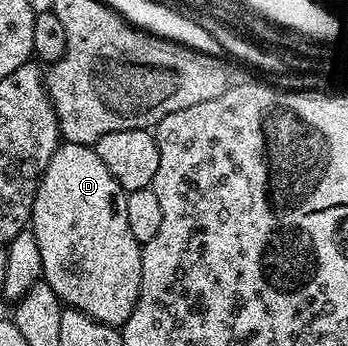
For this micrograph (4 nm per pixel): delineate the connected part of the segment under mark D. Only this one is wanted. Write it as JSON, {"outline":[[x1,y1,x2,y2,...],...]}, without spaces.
{"outline":[[63,141,52,160,48,160,48,168,38,182,29,224,36,236,36,244,40,244,43,279,52,292,56,292,58,299,69,309,84,312,97,322,115,328,123,326,128,316,132,316,132,308,136,308,140,294,142,246,128,224,126,195,127,191,116,184,112,172,104,168,104,160,100,160,93,146]]}

